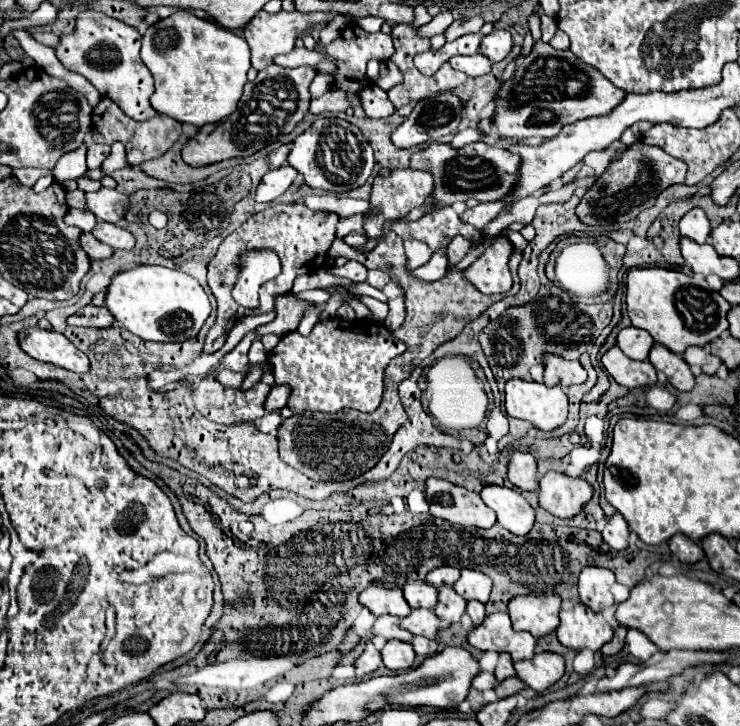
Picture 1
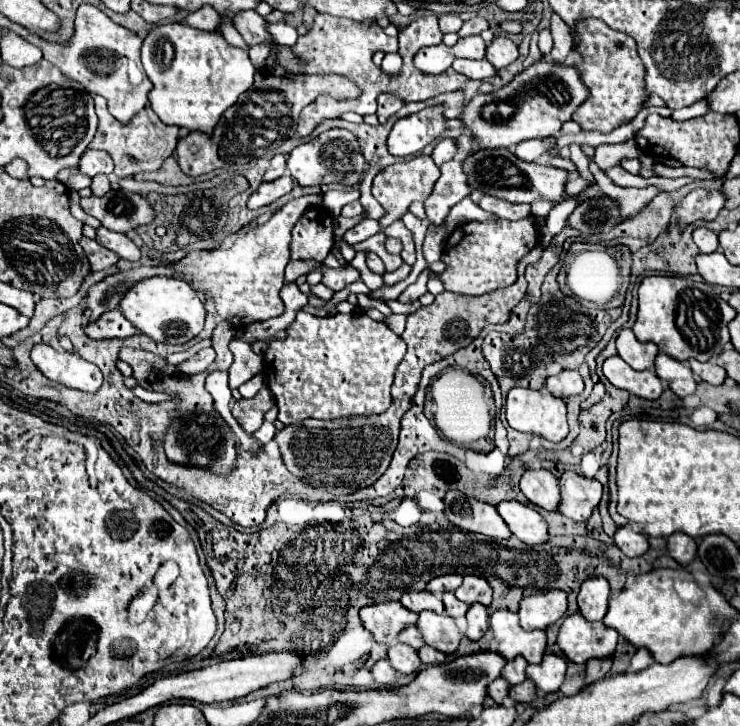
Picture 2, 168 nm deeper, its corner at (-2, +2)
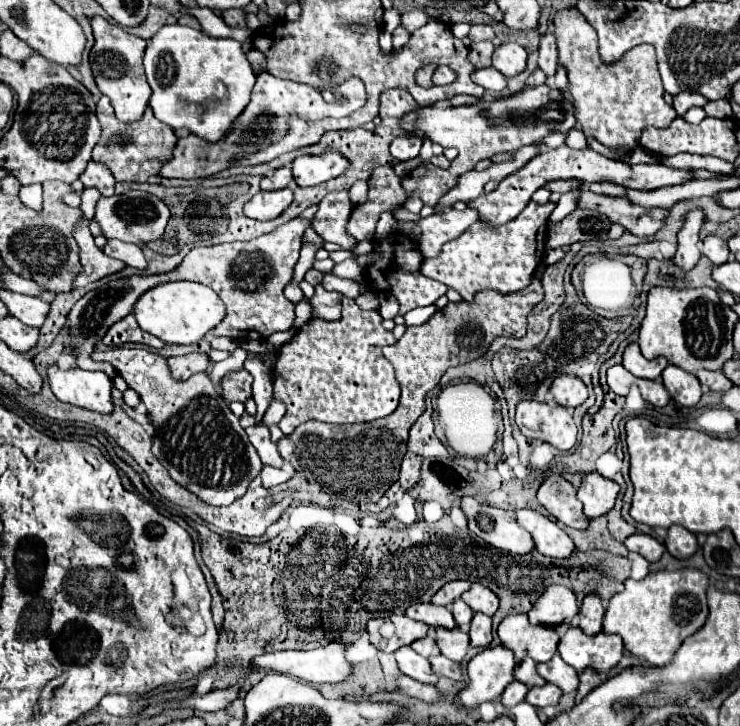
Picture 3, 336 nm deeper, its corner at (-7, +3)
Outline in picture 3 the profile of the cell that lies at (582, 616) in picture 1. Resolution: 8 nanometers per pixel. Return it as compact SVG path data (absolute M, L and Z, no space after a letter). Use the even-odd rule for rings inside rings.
M570 627L558 645L560 657L578 673L588 667L600 673L608 673L622 659L622 651L624 645L618 635L598 633L590 637L582 633L580 627Z

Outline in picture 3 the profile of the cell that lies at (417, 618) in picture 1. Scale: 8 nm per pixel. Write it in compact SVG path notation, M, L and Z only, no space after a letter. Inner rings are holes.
M458 627L454 631L448 631L448 629L438 629L434 631L436 633L436 643L440 647L440 653L446 655L448 659L456 661L456 663L462 663L466 651L468 651L468 635L462 633Z

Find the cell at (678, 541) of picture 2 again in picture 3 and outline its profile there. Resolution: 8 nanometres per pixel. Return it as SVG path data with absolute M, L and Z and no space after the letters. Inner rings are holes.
M670 527L668 535L664 539L664 545L666 545L668 553L676 559L688 559L698 549L694 533L690 533L688 529L682 529L682 527Z

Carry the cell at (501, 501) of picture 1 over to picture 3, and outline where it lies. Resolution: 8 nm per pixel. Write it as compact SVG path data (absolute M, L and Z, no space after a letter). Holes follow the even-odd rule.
M532 509L516 511L518 523L534 537L536 549L554 559L568 559L574 553L574 541L554 521Z

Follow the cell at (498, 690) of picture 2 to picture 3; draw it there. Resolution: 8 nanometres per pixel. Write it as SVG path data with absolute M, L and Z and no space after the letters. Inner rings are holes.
M512 681L502 693L502 705L504 707L514 707L514 705L522 703L526 699L528 691L530 691L528 685L522 685L520 681Z

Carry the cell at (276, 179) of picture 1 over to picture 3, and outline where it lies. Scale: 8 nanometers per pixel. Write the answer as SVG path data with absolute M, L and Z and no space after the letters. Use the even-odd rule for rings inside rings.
M260 191L244 205L244 215L256 221L270 221L282 215L292 203L292 191Z

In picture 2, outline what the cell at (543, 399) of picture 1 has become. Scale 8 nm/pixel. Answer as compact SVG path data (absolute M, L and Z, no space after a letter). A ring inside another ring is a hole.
M515 386L507 394L507 422L519 432L529 432L551 442L567 436L565 400L549 392Z

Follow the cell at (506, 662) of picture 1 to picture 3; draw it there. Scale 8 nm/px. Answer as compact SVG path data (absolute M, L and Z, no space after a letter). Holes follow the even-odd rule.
M524 659L522 663L516 665L514 677L516 677L518 681L526 683L528 687L534 687L534 685L546 685L546 681L542 681L542 677L536 673L536 663L530 661L530 659Z

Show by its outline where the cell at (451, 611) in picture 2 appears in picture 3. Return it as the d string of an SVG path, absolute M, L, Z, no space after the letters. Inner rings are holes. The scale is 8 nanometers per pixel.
M462 599L454 601L454 605L450 605L450 609L452 609L452 615L454 615L454 619L456 619L456 625L458 625L462 631L468 631L468 625L470 625L470 621L472 621L474 611L470 611L470 607L468 607Z

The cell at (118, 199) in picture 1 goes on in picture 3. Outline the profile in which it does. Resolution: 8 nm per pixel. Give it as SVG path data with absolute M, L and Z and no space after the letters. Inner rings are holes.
M126 191L114 197L100 197L96 203L96 223L102 229L106 239L120 239L134 245L146 245L150 241L158 241L164 235L168 223L168 207L162 199L144 193L144 191Z

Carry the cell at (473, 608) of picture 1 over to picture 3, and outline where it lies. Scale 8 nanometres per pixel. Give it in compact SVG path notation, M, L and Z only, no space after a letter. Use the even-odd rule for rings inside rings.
M476 613L470 623L470 645L472 647L488 647L492 643L492 627L490 617L484 613Z

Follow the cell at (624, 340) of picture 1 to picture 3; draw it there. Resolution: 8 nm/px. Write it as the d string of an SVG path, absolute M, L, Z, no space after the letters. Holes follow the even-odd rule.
M632 343L632 345L628 345L626 347L626 351L624 351L624 361L622 361L622 365L634 375L634 377L640 377L640 379L660 379L660 375L662 375L662 371L666 369L666 365L668 365L668 361L666 359L654 359L654 361L648 361L644 355L642 355L642 351L640 351L640 347L636 345L636 343Z

